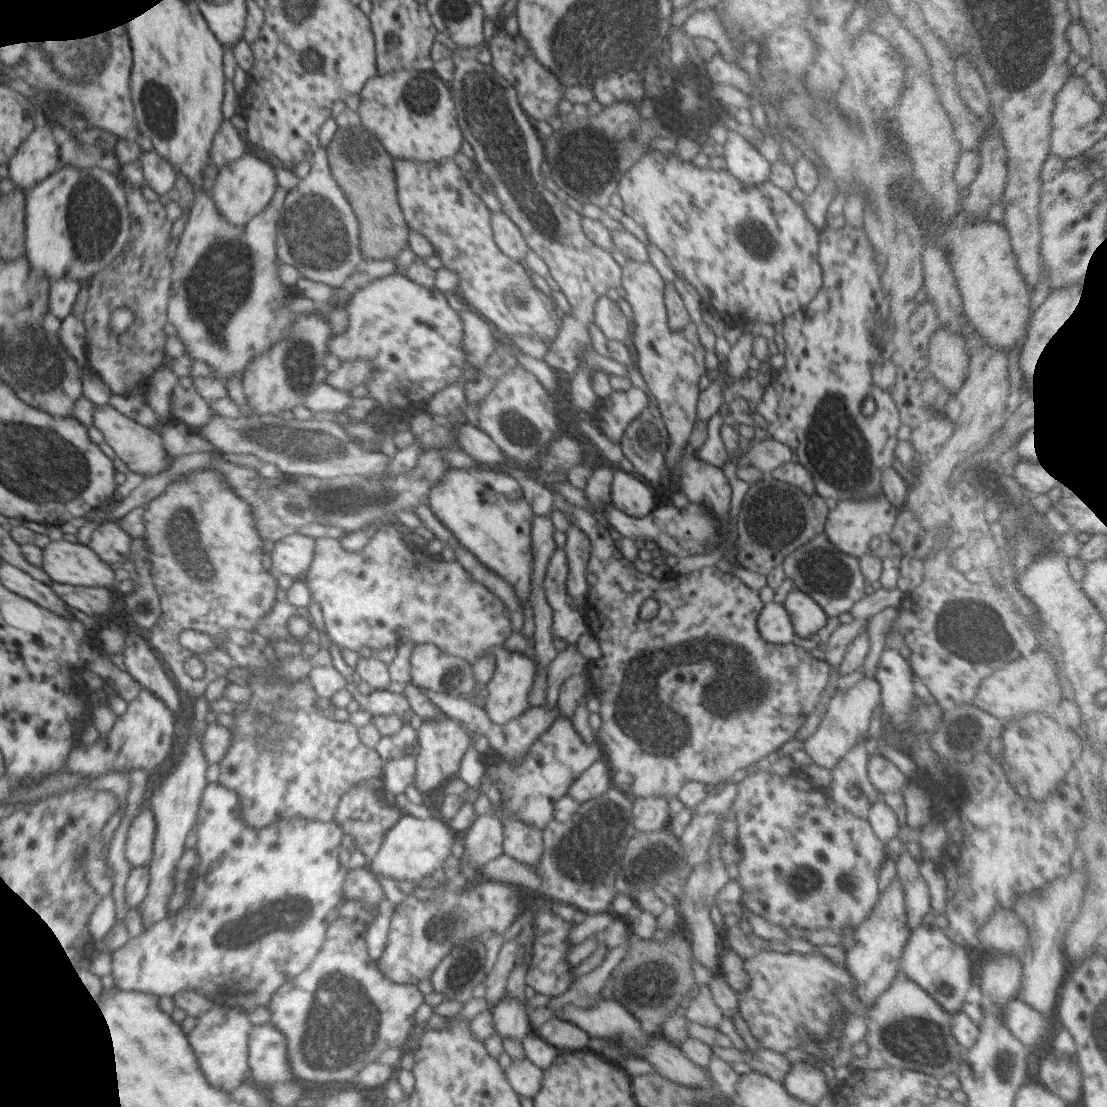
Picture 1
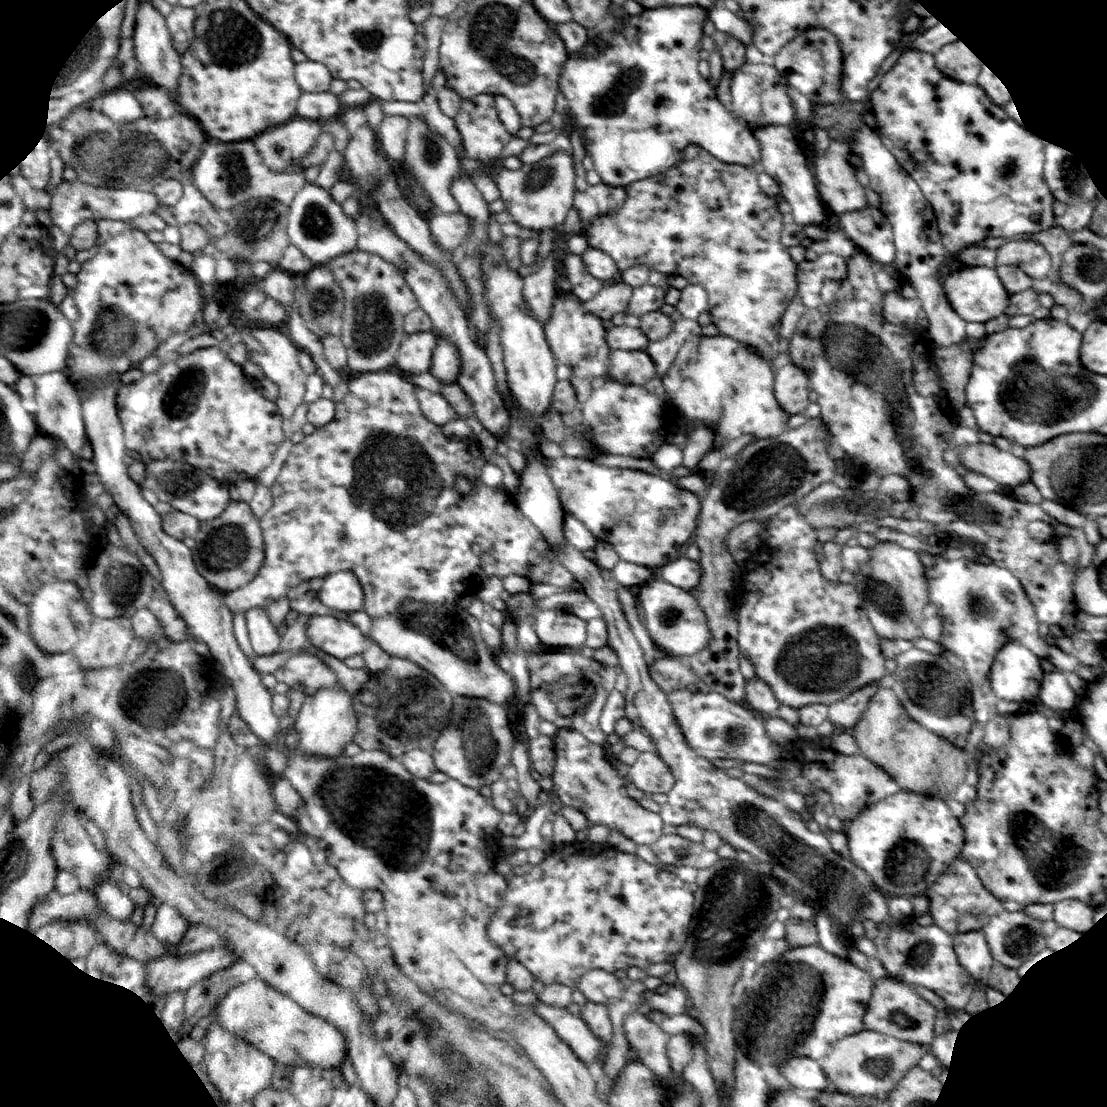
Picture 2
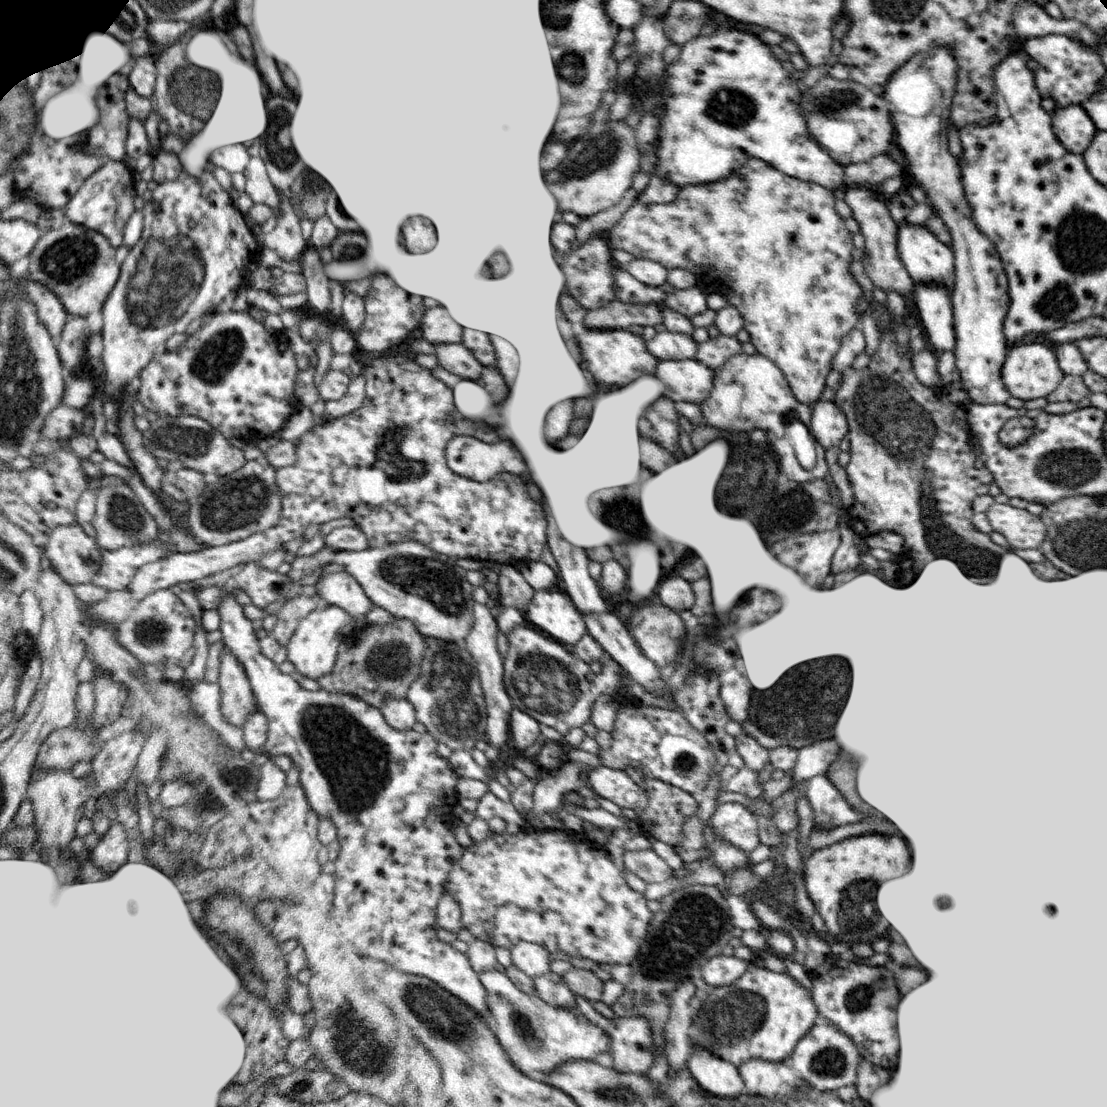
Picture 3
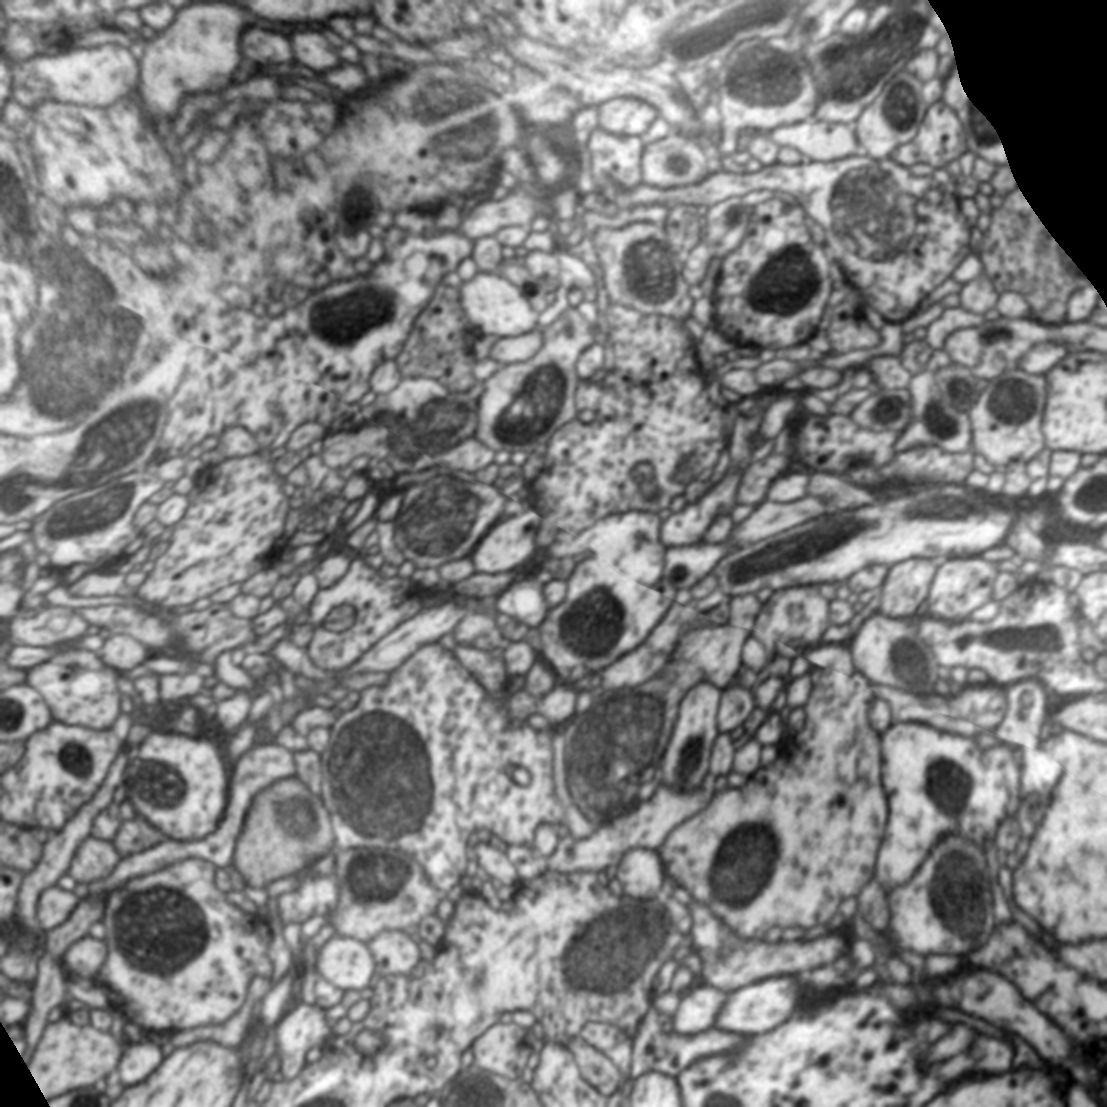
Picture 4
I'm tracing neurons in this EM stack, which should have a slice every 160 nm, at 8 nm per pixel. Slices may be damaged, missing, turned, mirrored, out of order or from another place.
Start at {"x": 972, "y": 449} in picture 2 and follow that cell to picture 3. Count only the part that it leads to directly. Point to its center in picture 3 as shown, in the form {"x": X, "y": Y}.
{"x": 1023, "y": 529}

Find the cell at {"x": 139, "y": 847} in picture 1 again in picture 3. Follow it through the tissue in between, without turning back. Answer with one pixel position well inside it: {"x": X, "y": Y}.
{"x": 847, "y": 119}

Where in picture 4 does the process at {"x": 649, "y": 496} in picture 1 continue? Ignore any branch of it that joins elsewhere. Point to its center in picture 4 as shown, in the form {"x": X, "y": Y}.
{"x": 508, "y": 544}

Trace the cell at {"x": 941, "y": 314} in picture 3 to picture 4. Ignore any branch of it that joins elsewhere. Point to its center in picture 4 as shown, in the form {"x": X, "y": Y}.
{"x": 699, "y": 1009}

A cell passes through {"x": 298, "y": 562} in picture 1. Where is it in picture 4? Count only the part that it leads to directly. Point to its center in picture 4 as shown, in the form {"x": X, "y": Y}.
{"x": 637, "y": 874}

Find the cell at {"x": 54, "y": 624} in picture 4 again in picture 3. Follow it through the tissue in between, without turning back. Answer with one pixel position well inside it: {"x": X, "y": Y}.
{"x": 720, "y": 1079}

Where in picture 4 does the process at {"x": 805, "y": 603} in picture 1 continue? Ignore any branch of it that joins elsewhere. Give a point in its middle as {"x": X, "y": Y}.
{"x": 510, "y": 349}

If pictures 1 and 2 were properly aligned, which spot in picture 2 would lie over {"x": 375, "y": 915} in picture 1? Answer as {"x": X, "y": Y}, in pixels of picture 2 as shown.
{"x": 521, "y": 145}

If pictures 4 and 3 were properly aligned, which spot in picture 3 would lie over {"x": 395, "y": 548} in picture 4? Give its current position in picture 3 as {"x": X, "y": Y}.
{"x": 578, "y": 722}

